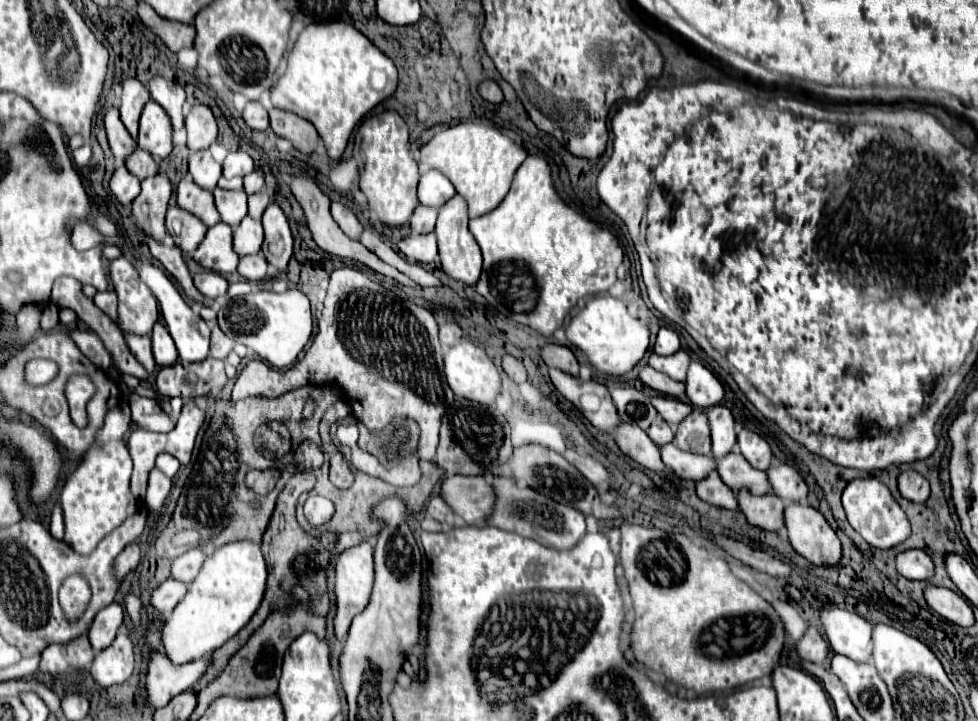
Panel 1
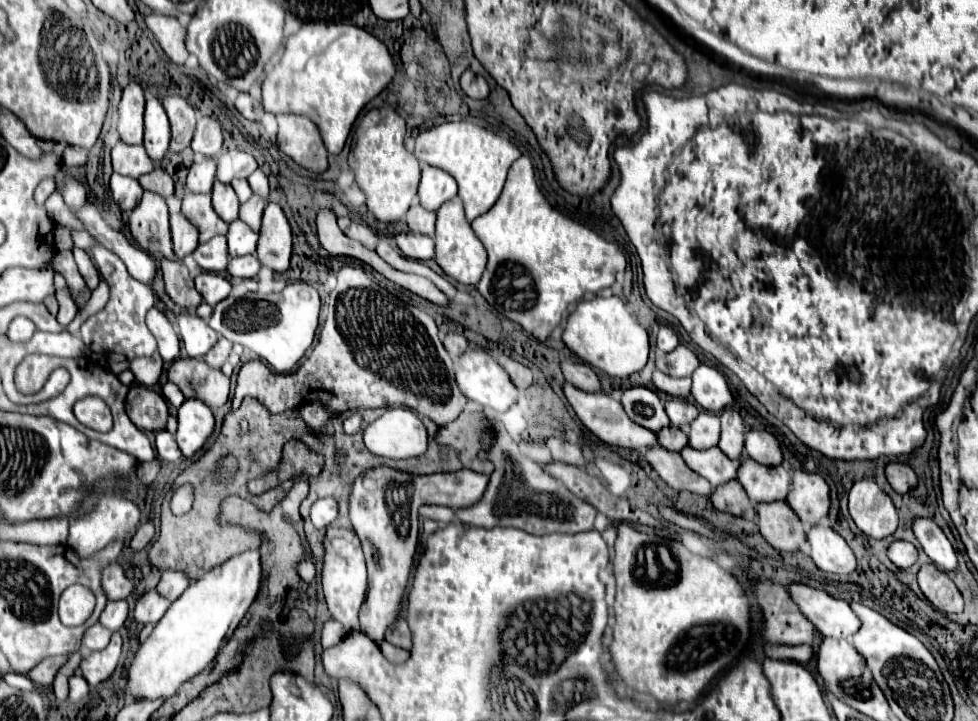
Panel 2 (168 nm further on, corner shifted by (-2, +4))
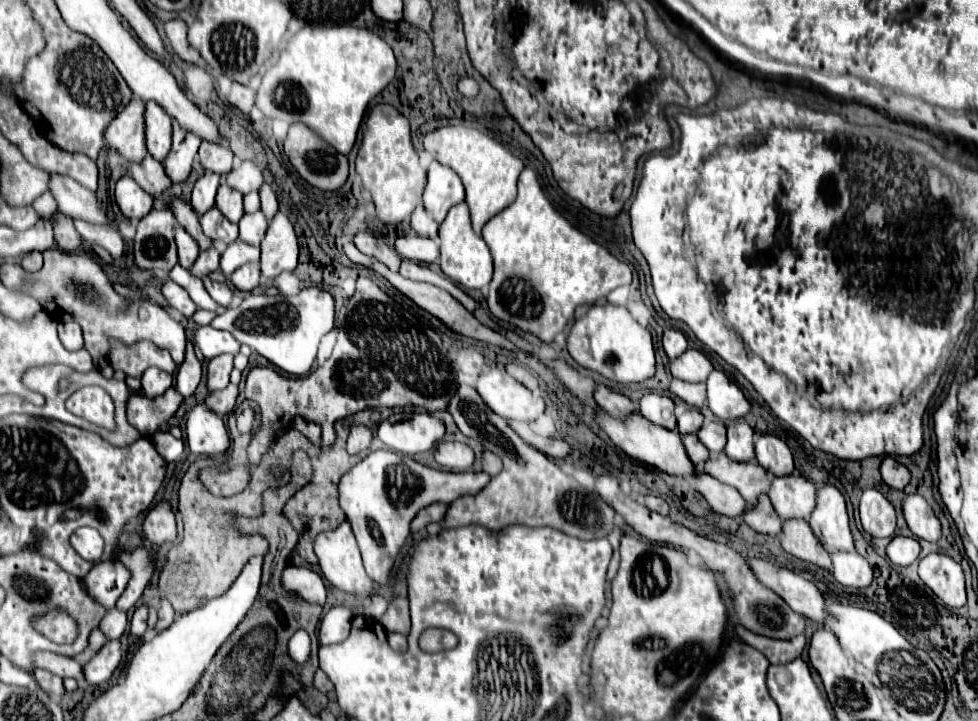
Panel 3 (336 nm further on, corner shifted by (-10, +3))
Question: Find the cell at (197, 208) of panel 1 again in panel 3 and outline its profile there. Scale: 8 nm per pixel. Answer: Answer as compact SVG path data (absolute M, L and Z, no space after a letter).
M217 206L209 208L203 216L199 216L199 222L201 222L201 228L203 228L203 234L209 236L213 242L221 244L221 246L227 246L231 244L237 236L239 236L239 228L237 224L229 222Z

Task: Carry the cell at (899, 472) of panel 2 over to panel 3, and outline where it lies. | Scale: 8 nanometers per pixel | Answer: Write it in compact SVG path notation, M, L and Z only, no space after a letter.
M883 458L883 462L881 462L881 476L883 476L883 482L889 488L895 488L895 490L903 490L911 482L909 468L899 464L899 462L895 462L893 458Z

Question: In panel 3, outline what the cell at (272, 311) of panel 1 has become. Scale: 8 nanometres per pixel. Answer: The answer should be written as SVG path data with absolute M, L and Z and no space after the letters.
M307 286L295 296L251 294L241 302L241 306L227 308L225 312L217 314L211 326L231 332L237 342L247 344L287 374L303 376L311 370L319 342L327 332L333 330L333 322L333 296L321 288Z

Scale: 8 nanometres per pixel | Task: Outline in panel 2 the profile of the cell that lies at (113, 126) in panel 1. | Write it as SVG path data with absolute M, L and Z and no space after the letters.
M119 141L119 143L113 147L111 157L113 157L113 169L115 169L117 173L129 175L129 177L133 177L133 179L139 179L141 175L153 171L153 161L147 157L143 145L131 147L131 145Z

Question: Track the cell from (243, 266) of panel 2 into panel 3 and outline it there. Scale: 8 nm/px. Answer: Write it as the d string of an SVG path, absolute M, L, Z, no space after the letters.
M251 262L251 264L245 264L241 268L237 268L233 274L231 274L231 282L239 288L239 290L253 290L261 280L261 272L259 272L259 264L257 262Z

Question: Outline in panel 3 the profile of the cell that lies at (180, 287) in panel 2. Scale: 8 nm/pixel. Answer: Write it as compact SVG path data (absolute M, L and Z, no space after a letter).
M167 280L167 282L163 284L163 296L165 296L167 302L169 302L175 310L179 310L185 318L191 318L191 316L195 314L195 310L197 310L195 302L189 298L189 294L185 292L185 288L181 288L179 284L175 284L175 282L171 282L171 280Z

